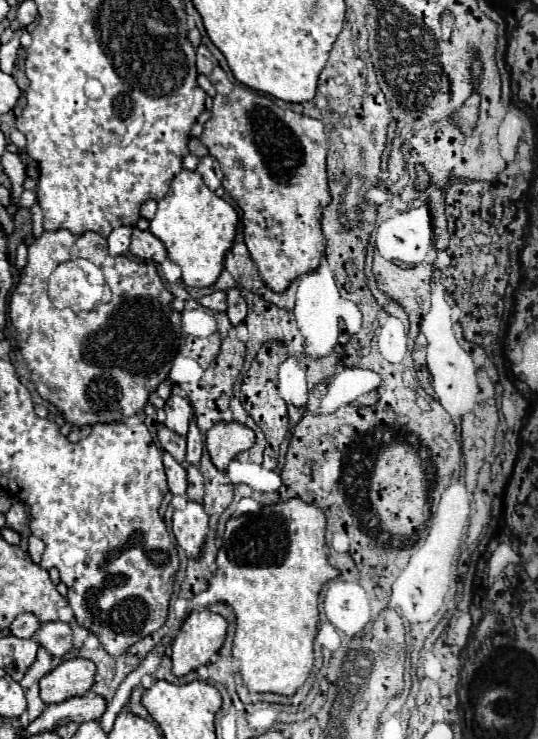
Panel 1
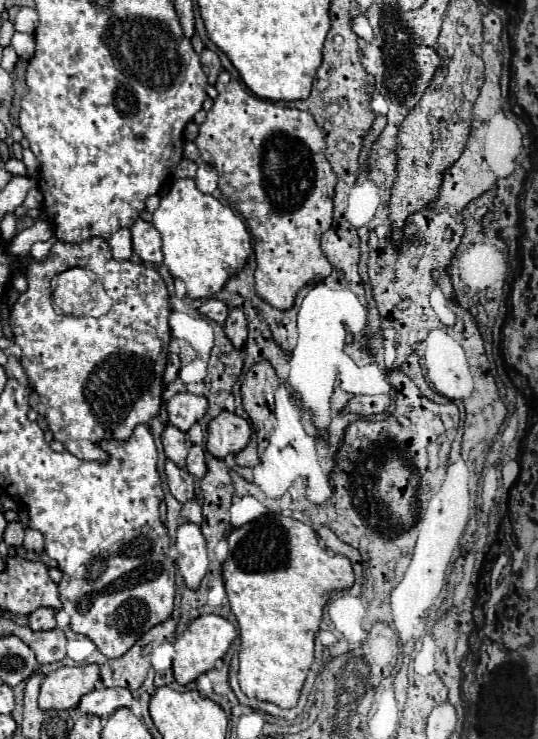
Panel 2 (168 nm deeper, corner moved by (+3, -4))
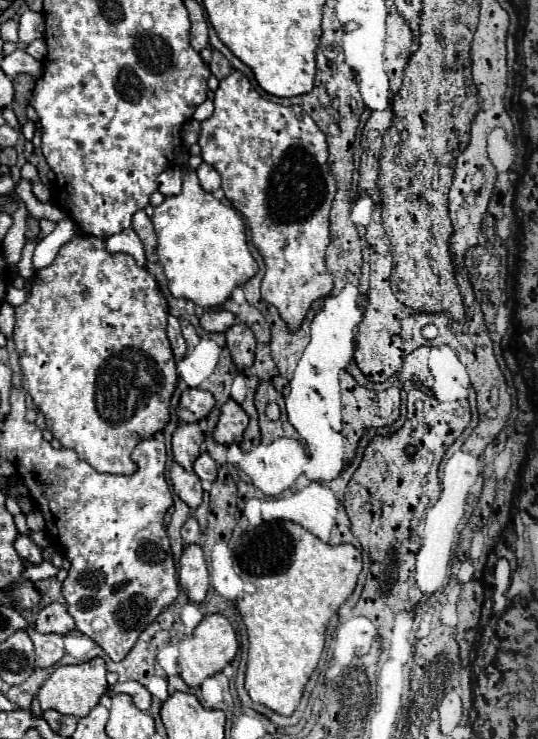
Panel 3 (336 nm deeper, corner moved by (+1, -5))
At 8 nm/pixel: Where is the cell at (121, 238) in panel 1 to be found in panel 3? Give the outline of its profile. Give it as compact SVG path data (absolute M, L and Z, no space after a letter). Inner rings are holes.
M125 229L117 235L111 235L105 241L105 245L107 245L109 253L127 253L137 261L139 267L145 267L145 249L143 249L143 243L133 229Z

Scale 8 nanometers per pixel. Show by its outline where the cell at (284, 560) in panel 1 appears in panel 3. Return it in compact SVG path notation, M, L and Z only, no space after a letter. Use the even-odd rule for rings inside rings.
M273 521L243 533L241 543L235 547L235 571L243 581L253 583L255 587L253 593L241 593L237 597L237 607L249 633L245 689L255 703L261 703L287 717L299 707L303 689L317 667L329 619L355 589L357 577L361 573L361 551L351 543L323 543L297 523Z

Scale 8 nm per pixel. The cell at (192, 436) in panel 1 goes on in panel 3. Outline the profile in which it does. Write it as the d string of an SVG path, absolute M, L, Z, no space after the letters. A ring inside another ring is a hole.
M201 453L199 459L195 461L195 473L201 481L215 481L217 479L217 467L215 467L215 461L207 455L207 453Z

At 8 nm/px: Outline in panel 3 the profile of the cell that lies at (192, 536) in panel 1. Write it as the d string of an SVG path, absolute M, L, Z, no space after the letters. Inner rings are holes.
M187 545L179 561L179 583L193 603L201 603L209 589L209 571L199 545Z

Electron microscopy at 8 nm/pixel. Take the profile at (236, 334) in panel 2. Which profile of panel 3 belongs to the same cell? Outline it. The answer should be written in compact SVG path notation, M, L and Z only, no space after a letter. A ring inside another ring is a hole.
M235 323L227 333L227 349L231 353L233 363L237 365L239 371L247 369L253 365L253 355L255 355L255 339L253 331L245 323Z

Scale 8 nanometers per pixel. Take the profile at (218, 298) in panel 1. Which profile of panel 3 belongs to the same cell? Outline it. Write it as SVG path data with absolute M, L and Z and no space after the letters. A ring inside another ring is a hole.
M223 309L207 311L207 313L203 313L203 317L199 321L207 333L225 333L235 323L235 315L229 311L223 311Z

